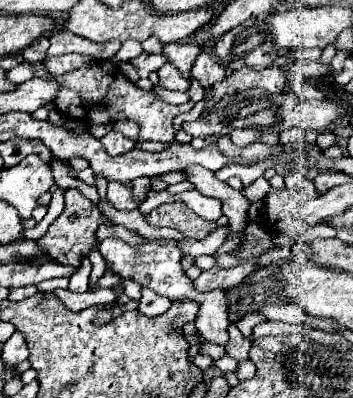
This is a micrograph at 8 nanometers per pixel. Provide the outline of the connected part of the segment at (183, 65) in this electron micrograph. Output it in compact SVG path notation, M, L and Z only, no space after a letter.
M178 42L164 44L164 56L166 56L168 62L172 62L180 72L184 72L186 78L190 78L188 70L192 68L192 62L196 60L196 52L200 52L198 44L178 44Z

